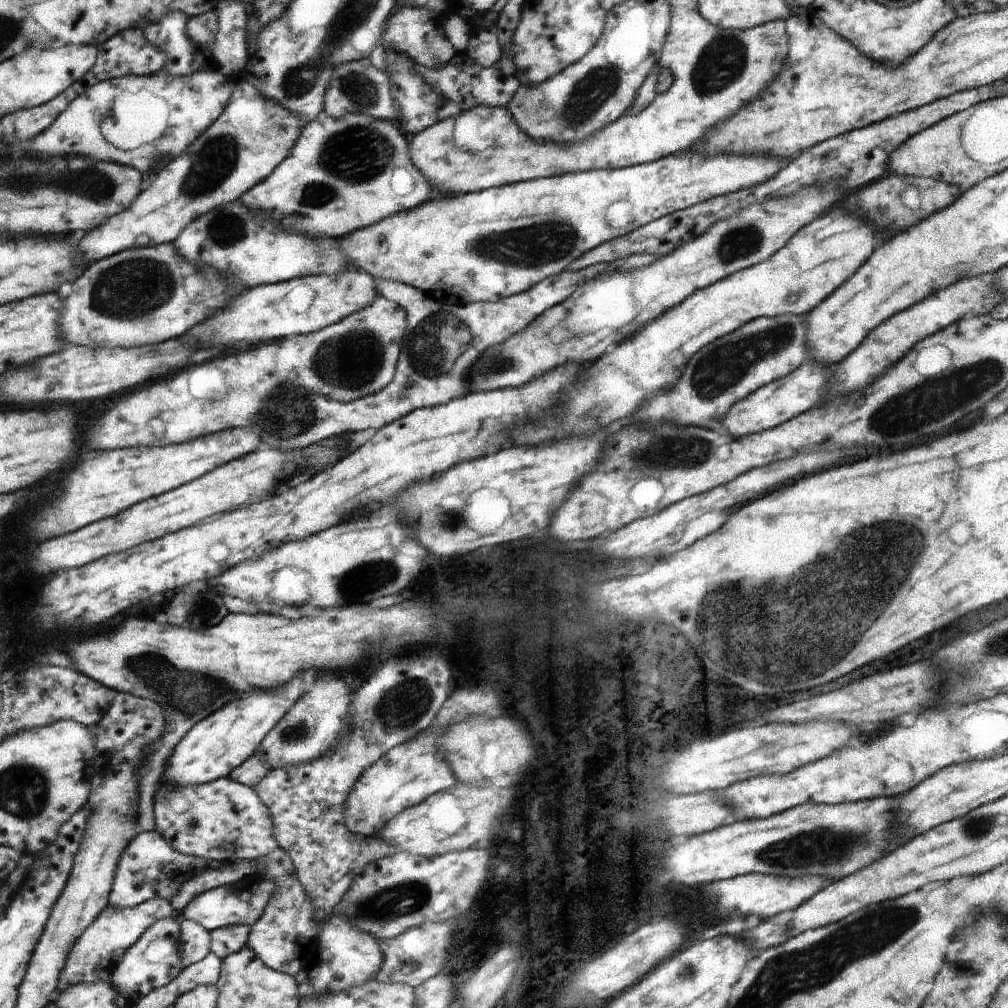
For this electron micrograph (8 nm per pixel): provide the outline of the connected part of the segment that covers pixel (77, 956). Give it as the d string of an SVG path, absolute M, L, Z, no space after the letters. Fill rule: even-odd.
M152 899L144 901L134 908L125 909L108 904L96 921L75 942L75 946L67 958L66 967L62 970L59 978L60 985L57 992L60 992L61 988L71 985L110 980L112 971L122 960L123 954L143 936L146 930L156 921L175 915L178 915L178 912L166 899Z

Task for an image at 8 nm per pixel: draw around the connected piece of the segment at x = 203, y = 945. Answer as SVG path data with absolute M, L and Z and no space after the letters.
M183 918L181 922L181 963L184 967L202 961L211 952L211 931L200 923Z

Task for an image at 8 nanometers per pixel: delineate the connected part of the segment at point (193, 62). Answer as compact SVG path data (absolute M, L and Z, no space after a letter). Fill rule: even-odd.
M169 11L159 21L147 22L141 26L145 39L167 54L164 68L158 73L171 75L189 75L204 69L216 67L211 46L197 45L186 32L188 16L178 11Z

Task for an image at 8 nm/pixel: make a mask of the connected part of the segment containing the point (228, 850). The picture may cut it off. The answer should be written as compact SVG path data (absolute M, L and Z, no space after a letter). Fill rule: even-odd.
M217 778L204 785L173 785L161 782L155 792L153 813L155 831L182 854L218 861L227 865L239 860L253 861L279 848L270 809L260 800L253 787L232 780Z

